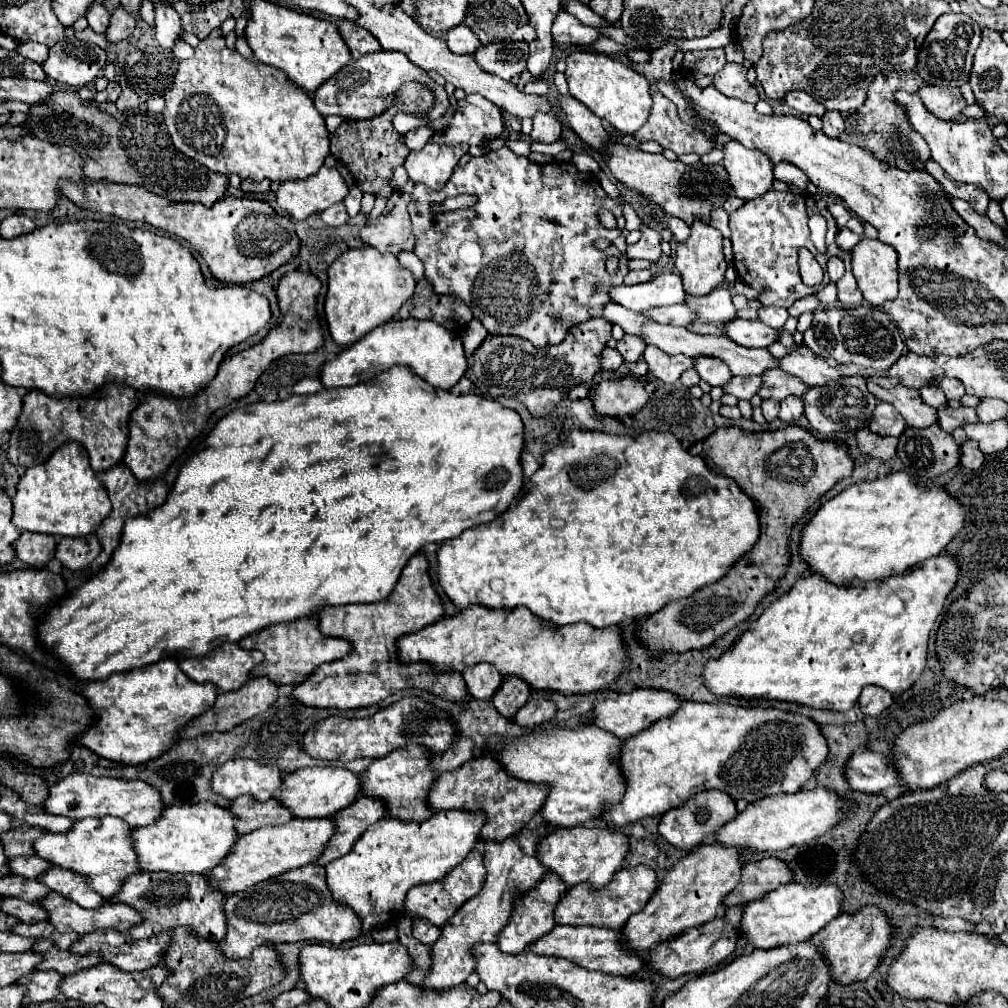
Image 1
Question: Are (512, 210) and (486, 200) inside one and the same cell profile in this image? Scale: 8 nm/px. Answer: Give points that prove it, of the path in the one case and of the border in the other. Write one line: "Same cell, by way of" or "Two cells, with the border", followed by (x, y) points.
Same cell, by way of (508, 214)

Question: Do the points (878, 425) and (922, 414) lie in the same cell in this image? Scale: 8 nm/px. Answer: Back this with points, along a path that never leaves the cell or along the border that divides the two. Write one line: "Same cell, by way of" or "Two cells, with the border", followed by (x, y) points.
Two cells, with the border (879, 402), (883, 401), (892, 404), (903, 417), (906, 427)

